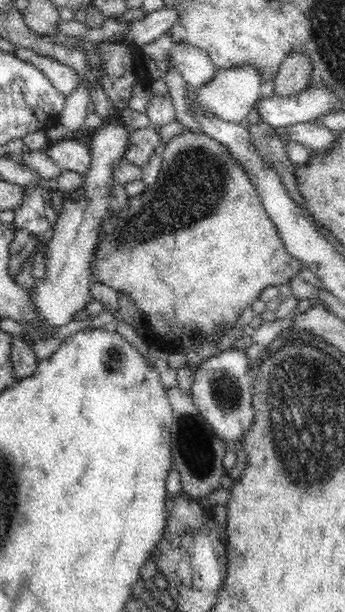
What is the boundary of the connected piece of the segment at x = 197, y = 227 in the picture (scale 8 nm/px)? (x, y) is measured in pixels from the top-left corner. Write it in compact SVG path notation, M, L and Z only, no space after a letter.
M185 132L174 136L164 146L162 167L156 183L152 187L147 187L141 195L130 197L127 207L120 213L115 213L102 225L101 235L98 237L97 260L94 261L93 274L95 282L99 281L99 283L109 285L118 292L118 295L126 293L133 299L138 311L144 315L142 331L151 346L157 345L169 353L182 353L187 358L188 367L196 370L203 361L218 352L217 343L210 344L205 337L211 337L217 332L223 333L231 325L235 325L242 310L251 306L267 285L280 286L295 280L302 265L301 261L297 261L290 256L290 253L287 253L276 225L267 216L267 210L263 208L262 198L258 196L258 190L255 189L254 182L250 180L250 174L242 169L237 157L227 150L227 146L219 144L203 132Z

